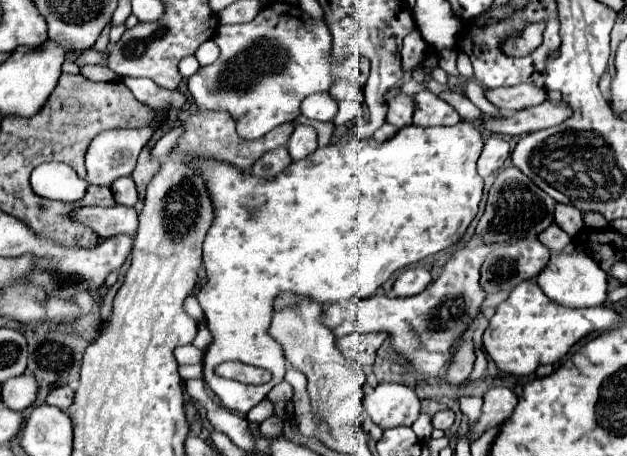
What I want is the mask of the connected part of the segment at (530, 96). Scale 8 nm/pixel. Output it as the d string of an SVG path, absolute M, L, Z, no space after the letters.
M522 83L512 87L500 87L486 91L486 97L500 109L500 111L520 111L548 99L546 89L536 89L534 85Z

